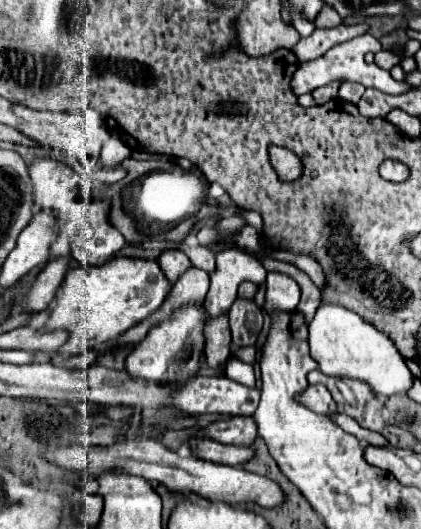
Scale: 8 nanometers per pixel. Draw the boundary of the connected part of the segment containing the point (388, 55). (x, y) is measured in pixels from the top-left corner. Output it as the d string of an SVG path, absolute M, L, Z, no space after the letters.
M382 50L382 52L378 52L376 54L376 60L374 60L380 68L384 68L384 70L390 70L394 64L398 64L400 62L400 58L396 56L396 54L392 54L392 52L388 52L388 50Z

